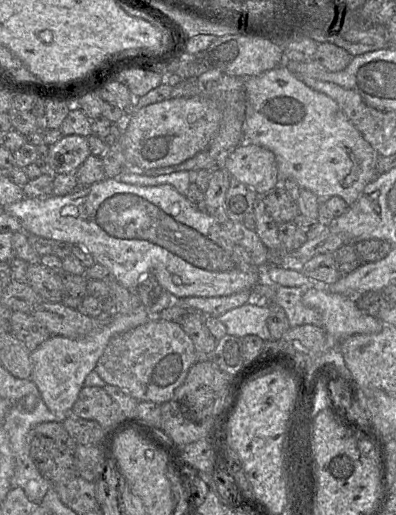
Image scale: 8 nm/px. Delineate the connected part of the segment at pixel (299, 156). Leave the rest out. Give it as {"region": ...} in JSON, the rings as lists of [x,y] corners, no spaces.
{"region":[[[284,64],[259,75],[245,78],[245,100],[246,112],[244,122],[244,143],[255,144],[265,147],[275,155],[280,183],[292,179],[300,188],[313,192],[320,199],[327,199],[332,196],[339,196],[345,200],[347,205],[352,206],[359,198],[364,188],[377,177],[376,164],[379,158],[377,151],[363,138],[359,130],[346,117],[338,103],[328,95],[308,87],[299,80]]]}

